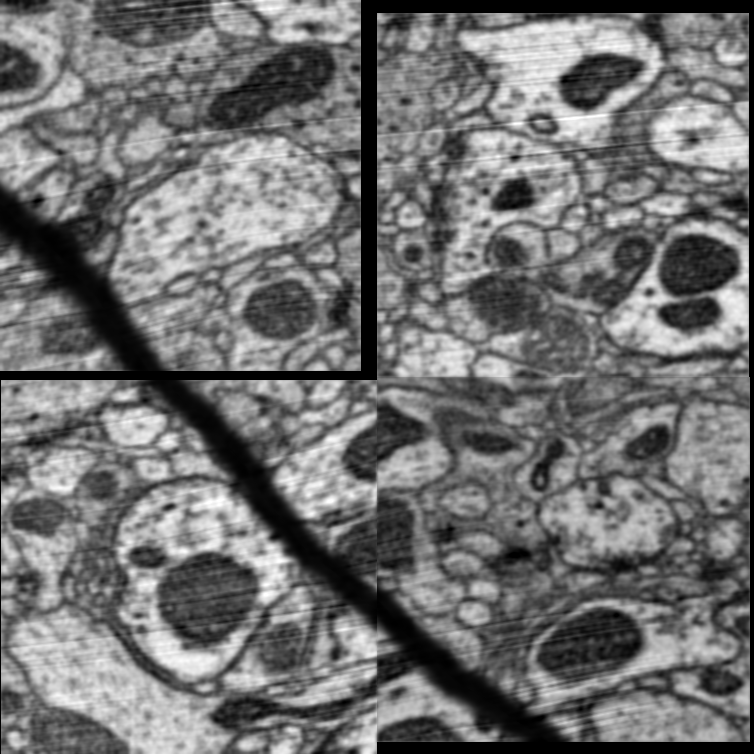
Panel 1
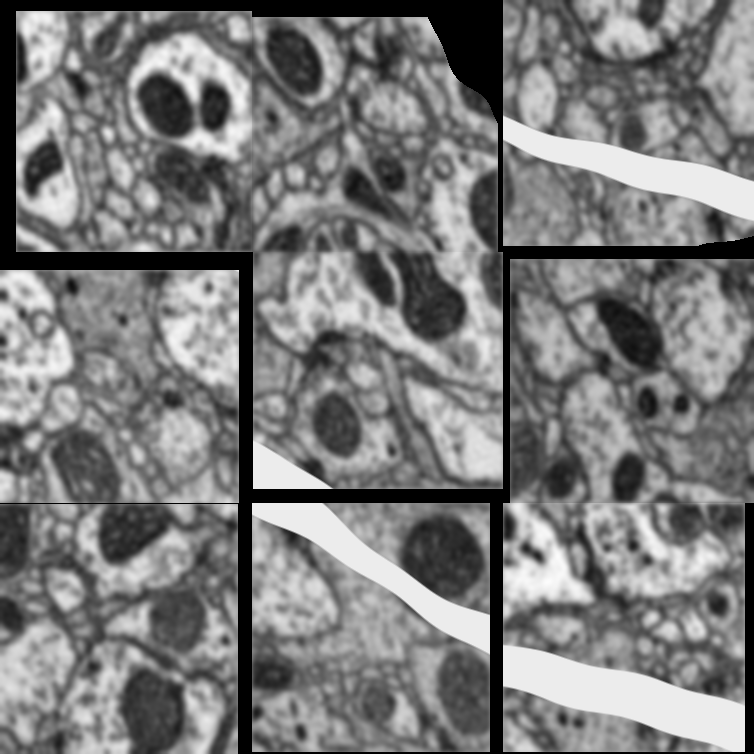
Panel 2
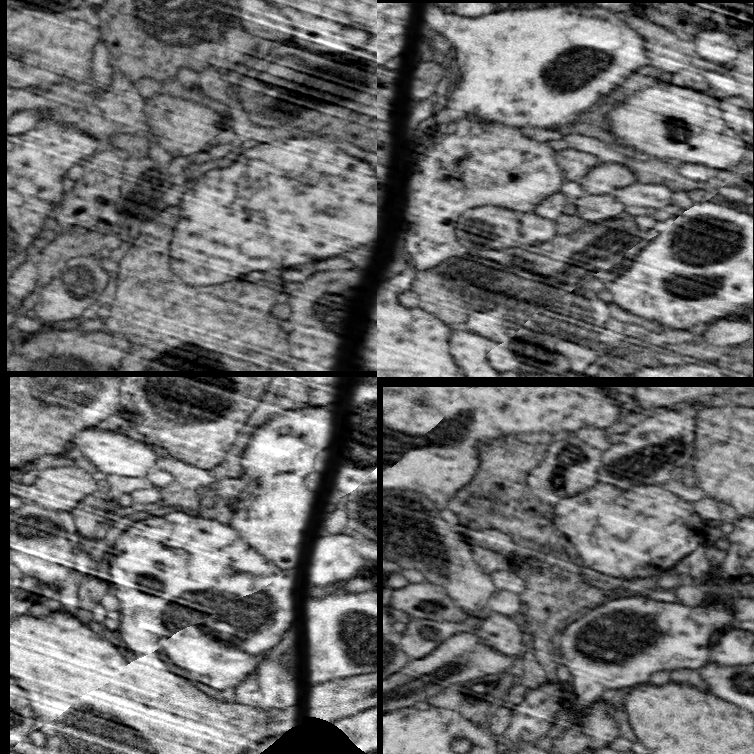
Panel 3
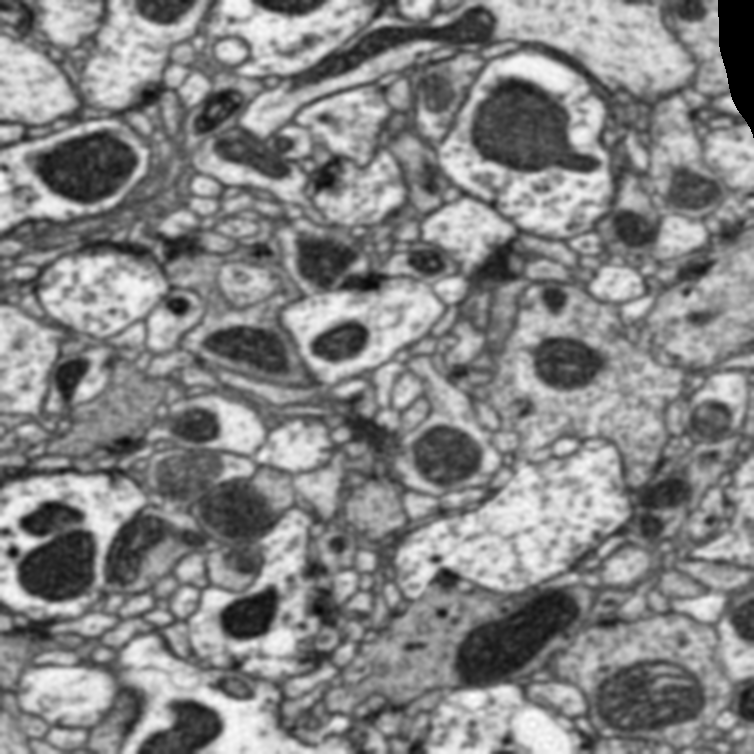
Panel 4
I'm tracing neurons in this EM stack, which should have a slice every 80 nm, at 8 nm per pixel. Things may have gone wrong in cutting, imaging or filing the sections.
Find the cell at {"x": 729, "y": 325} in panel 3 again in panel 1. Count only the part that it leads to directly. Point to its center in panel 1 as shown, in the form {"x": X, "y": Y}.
{"x": 692, "y": 368}

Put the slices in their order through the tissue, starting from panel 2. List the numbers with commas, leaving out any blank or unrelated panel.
2, 3, 1, 4

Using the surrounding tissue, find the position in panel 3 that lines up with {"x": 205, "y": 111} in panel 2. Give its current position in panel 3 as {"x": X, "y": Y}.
{"x": 681, "y": 274}

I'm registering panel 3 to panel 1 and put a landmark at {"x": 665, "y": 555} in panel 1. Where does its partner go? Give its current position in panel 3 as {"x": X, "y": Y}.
{"x": 688, "y": 555}

